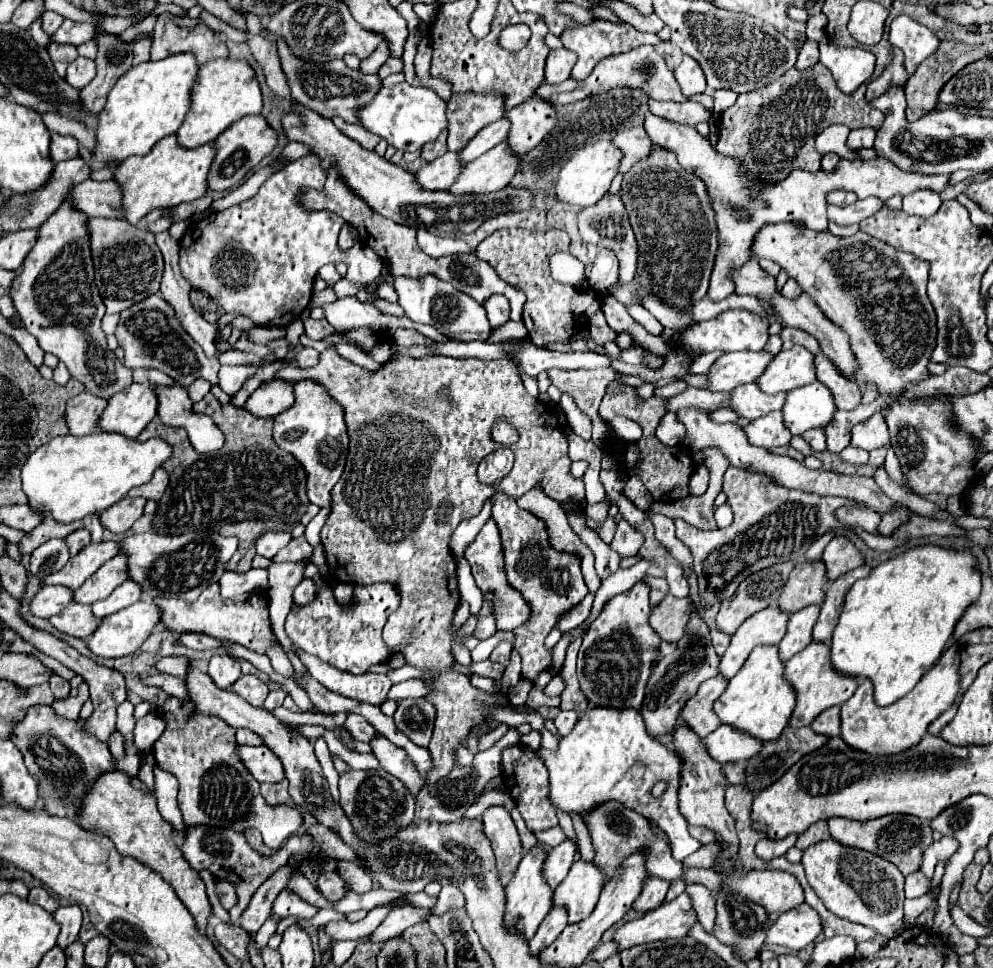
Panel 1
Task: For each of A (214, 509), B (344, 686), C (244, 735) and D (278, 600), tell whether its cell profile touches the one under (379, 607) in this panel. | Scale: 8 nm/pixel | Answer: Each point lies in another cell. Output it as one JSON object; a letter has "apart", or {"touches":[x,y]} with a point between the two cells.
{"A":"apart","B":{"touches":[328,663]},"C":"apart","D":{"touches":[284,627]}}

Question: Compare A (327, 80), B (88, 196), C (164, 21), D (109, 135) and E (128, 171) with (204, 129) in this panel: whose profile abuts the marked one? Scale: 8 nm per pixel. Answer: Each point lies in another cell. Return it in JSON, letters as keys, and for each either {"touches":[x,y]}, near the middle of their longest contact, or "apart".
{"A":"apart","B":"apart","C":{"touches":[213,59]},"D":{"touches":[190,99]},"E":{"touches":[190,148]}}

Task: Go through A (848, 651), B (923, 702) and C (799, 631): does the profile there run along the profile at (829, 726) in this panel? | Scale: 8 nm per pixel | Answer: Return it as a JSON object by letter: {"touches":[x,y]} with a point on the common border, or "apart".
{"A":"apart","B":{"touches":[840,720]},"C":"apart"}

